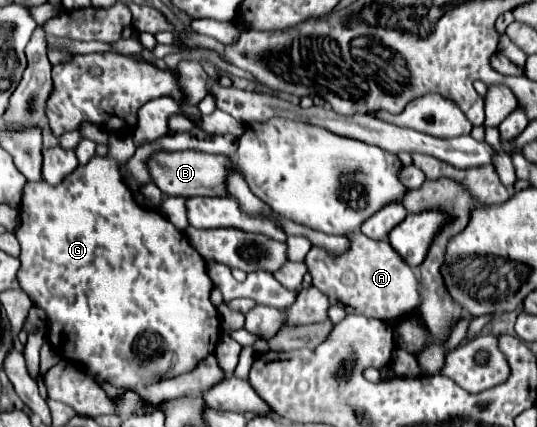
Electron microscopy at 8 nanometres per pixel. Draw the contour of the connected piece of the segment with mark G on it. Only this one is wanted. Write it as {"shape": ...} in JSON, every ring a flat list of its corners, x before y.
{"shape":[[108,135,108,155,100,157,94,155,90,163,78,165,76,171,72,171,62,183,50,185,46,181,38,183,26,183,24,193,22,193,22,205,20,205,20,225,16,229,16,237,20,241,20,269,18,269,18,283,20,289,30,297,32,305,40,307,46,317,48,317,48,341,56,349,56,353,72,363,82,365,90,375,108,381,114,387,122,385,136,385,140,383,142,377,148,377,148,373,154,379,172,379,178,375,184,375,186,371,192,371,206,355,214,355,214,349,220,341,220,319,218,319,218,309,210,301,212,293,212,279,208,277,206,271,206,261,194,247,190,247,186,235,178,231,162,213,154,209,146,209,136,203,132,197,128,185,122,181,120,167,134,155,136,145,132,137,122,137,122,135]]}

